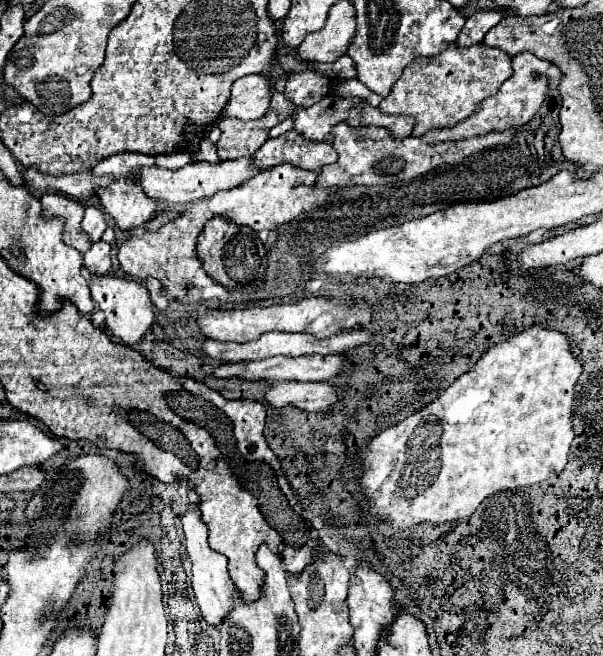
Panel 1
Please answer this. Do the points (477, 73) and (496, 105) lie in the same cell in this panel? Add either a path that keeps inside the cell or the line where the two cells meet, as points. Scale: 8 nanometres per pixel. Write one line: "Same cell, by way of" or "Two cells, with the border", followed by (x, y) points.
Two cells, with the border (446, 127), (453, 127), (460, 123), (461, 120), (467, 119), (480, 108), (482, 101), (496, 94), (500, 85), (513, 73), (511, 57)

